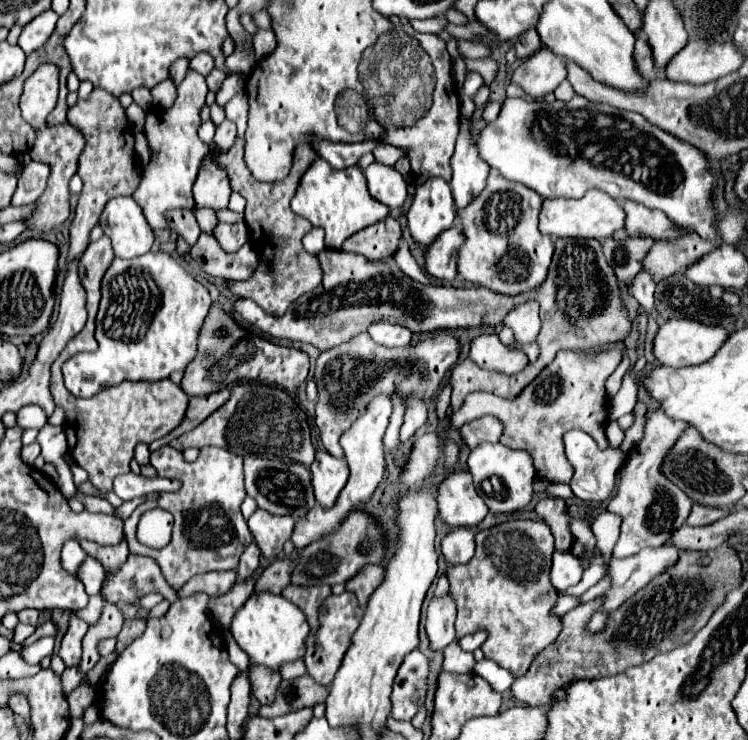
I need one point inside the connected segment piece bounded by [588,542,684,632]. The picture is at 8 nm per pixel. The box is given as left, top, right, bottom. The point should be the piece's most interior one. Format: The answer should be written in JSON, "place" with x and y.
{"place":[630,574]}

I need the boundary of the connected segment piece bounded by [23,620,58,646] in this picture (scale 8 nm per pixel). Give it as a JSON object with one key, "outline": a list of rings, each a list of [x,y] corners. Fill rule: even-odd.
{"outline":[[[48,620],[35,629],[35,632],[26,639],[26,642],[23,642],[23,646],[31,645],[40,636],[48,636],[48,634],[56,636],[57,632],[58,626],[52,620]]]}

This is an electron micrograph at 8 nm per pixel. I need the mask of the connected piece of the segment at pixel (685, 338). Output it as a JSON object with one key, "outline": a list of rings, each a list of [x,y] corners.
{"outline":[[[668,320],[664,326],[660,326],[656,340],[654,340],[654,356],[660,364],[680,368],[680,366],[692,366],[708,362],[728,340],[730,332],[722,326],[706,326],[696,320]]]}

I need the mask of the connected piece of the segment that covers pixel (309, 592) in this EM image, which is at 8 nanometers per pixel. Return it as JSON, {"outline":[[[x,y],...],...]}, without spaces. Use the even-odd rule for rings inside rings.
{"outline":[[[320,584],[320,586],[286,586],[282,596],[286,600],[290,600],[292,604],[296,604],[300,610],[304,610],[306,618],[308,618],[308,624],[312,630],[316,630],[316,624],[318,624],[318,610],[320,610],[320,604],[332,594],[330,586],[326,584]]]}

